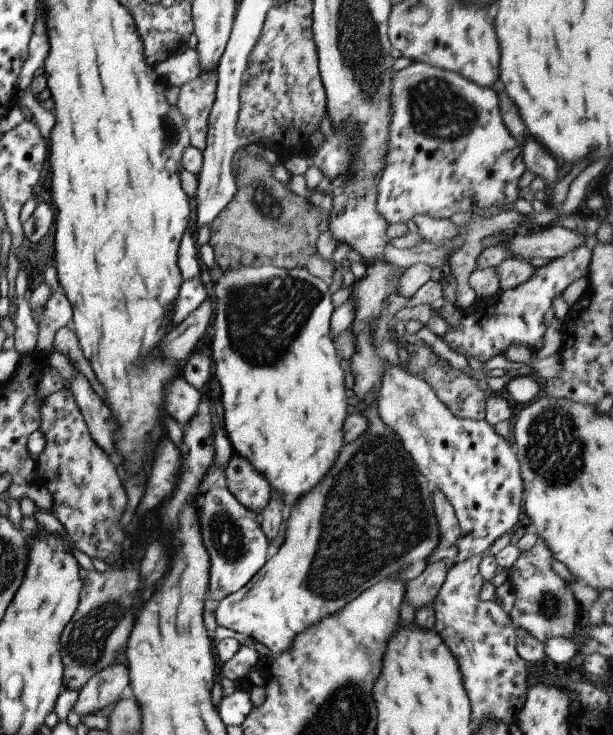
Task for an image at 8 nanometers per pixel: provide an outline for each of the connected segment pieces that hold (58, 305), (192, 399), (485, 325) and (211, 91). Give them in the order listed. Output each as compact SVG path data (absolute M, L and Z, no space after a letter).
M62 288L53 292L44 308L43 315L36 321L39 328L36 350L51 353L54 351L53 342L56 331L62 326L71 325L73 310Z
M174 378L166 386L166 410L170 416L178 416L178 422L184 424L188 418L195 413L200 402L201 392L197 388L192 388L184 378Z
M582 245L581 247L568 251L564 256L555 258L548 266L538 267L534 276L518 288L505 291L500 290L500 292L490 298L477 298L468 308L462 311L463 319L460 328L450 328L448 324L444 342L446 342L451 349L466 356L468 360L471 356L477 356L482 363L493 356L498 356L498 354L505 355L505 350L508 346L513 344L523 344L533 349L534 344L540 342L544 334L546 334L548 326L550 326L552 322L556 322L554 309L552 309L552 300L554 300L556 296L561 296L564 289L575 280L582 278L584 275L588 276L592 256L592 250Z
M217 69L204 71L181 86L178 110L187 126L192 146L203 150L207 139L209 112L215 101Z

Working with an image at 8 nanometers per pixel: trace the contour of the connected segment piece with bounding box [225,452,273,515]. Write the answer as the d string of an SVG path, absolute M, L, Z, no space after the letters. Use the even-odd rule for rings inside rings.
M234 452L225 467L227 489L234 498L260 515L271 497L271 484L242 455Z

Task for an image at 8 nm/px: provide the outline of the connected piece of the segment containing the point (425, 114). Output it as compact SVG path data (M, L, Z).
M413 61L410 66L398 71L393 78L391 90L391 137L387 150L387 165L381 174L377 184L377 209L390 225L395 222L408 222L416 214L428 214L432 218L450 218L454 214L476 213L490 208L490 206L507 207L521 197L522 190L518 187L520 177L527 169L522 158L521 144L512 136L508 127L504 124L499 107L498 94L492 88L482 88L475 82L464 78L461 74L433 67L428 63Z

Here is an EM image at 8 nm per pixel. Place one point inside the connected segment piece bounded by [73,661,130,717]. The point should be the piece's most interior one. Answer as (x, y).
(111, 683)

